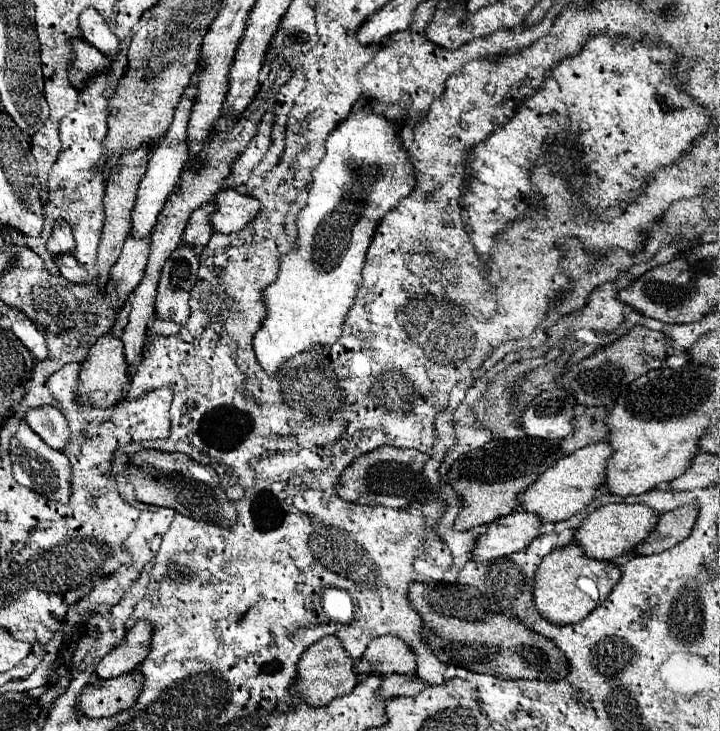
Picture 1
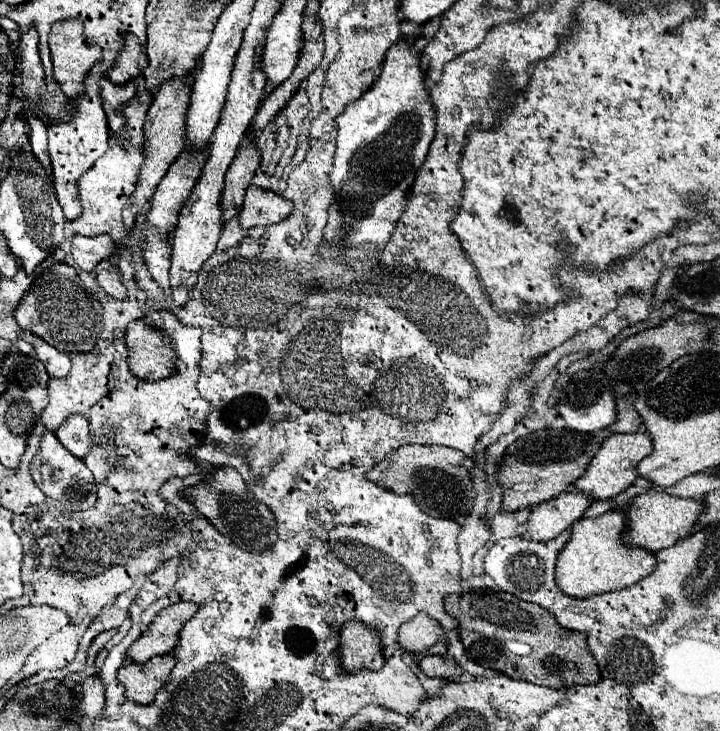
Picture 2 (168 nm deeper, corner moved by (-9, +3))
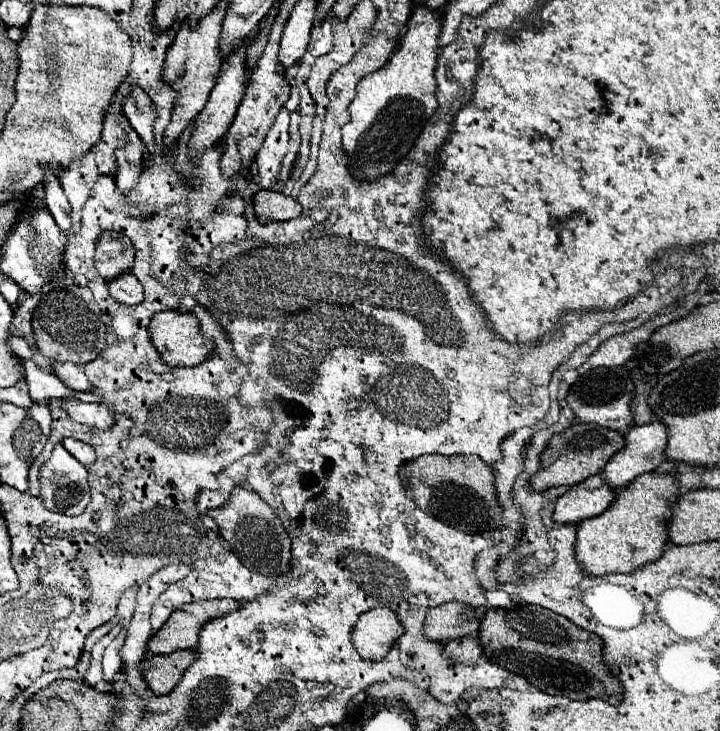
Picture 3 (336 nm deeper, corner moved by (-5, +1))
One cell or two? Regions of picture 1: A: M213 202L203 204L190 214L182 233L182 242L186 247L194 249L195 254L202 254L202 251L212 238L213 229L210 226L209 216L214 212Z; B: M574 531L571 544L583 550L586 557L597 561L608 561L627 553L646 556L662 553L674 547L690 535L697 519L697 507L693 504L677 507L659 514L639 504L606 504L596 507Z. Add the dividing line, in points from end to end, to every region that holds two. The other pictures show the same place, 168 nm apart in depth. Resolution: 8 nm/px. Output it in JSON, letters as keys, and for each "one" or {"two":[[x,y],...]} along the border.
{"A":"one","B":{"two":[[657,514],[657,520],[653,527],[629,552]]}}

